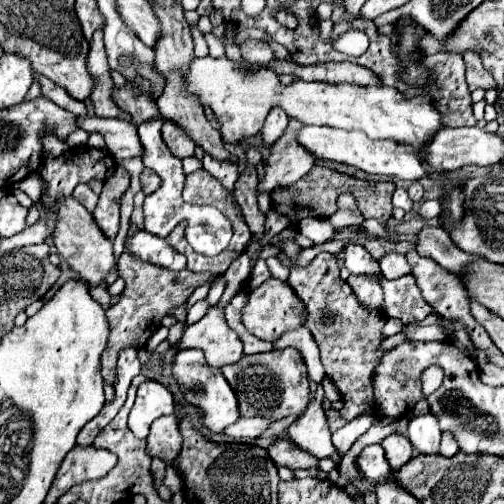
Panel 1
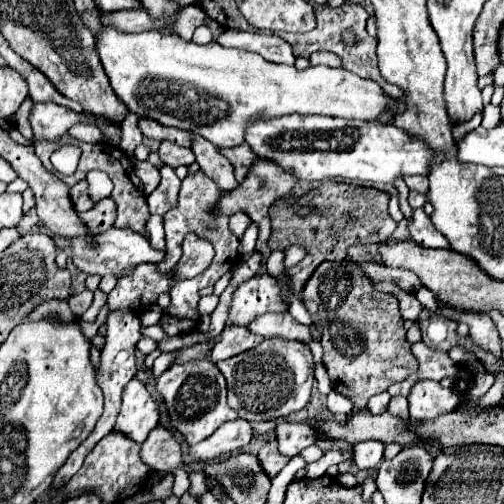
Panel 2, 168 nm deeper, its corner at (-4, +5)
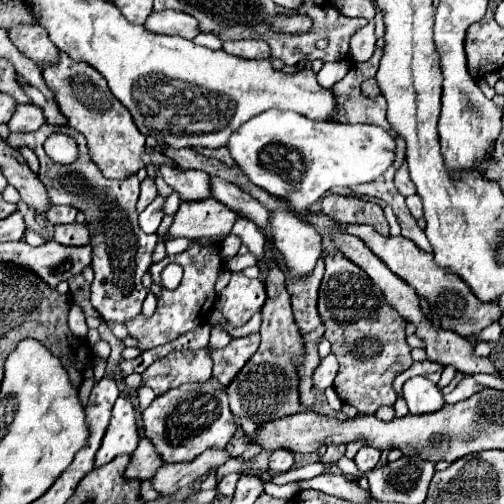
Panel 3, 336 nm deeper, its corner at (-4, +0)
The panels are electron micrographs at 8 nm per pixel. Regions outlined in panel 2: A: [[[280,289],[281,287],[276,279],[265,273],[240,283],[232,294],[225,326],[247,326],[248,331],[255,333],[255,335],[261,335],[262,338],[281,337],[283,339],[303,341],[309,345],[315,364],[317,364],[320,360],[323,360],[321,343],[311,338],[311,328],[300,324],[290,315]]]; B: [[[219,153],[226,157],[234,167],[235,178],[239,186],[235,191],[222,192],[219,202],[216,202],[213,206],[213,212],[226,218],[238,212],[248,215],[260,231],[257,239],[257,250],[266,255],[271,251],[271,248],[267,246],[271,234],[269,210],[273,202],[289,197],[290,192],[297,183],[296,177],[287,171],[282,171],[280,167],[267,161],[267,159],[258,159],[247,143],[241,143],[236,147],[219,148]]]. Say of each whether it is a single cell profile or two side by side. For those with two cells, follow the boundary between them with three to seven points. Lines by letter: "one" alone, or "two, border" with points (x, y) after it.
A: two, border (286, 311), (268, 311), (259, 314), (247, 326)
B: two, border (257, 158), (251, 164), (240, 184)

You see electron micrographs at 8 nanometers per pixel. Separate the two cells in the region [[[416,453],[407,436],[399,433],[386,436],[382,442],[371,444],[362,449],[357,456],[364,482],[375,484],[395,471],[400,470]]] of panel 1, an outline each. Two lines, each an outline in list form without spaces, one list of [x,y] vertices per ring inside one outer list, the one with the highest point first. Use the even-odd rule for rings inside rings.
[[[399,433],[386,436],[386,438],[380,442],[380,446],[384,449],[386,459],[393,472],[400,470],[402,466],[405,466],[405,464],[416,455],[410,439],[408,439],[407,436],[399,435]]]
[[[380,443],[371,444],[362,449],[356,462],[362,476],[364,476],[362,480],[369,484],[375,484],[381,478],[393,473]]]

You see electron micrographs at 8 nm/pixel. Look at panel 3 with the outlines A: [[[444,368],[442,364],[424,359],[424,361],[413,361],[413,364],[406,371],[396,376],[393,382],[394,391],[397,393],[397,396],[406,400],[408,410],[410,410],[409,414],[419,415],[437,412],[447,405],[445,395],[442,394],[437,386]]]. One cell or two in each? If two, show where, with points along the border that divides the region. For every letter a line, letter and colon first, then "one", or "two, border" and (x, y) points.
A: two, border (436, 384), (423, 376), (415, 375), (403, 384), (401, 396)

